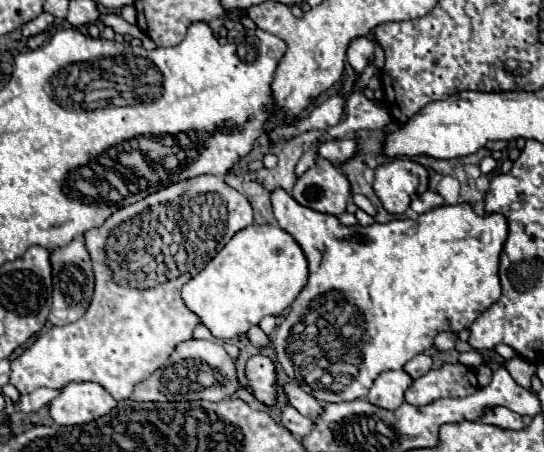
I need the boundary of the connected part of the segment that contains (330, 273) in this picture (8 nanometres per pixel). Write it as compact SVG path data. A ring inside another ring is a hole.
M274 189L270 193L270 203L280 227L298 241L310 265L306 287L292 303L282 325L276 329L276 355L288 377L322 403L342 403L366 397L374 379L382 371L402 369L406 361L430 349L440 331L452 329L458 333L470 327L474 319L480 317L484 309L490 309L490 305L500 297L498 259L508 237L508 223L500 213L478 215L470 203L458 203L430 209L416 221L396 219L384 225L344 227L334 215L298 205L298 201L294 201L294 197L284 189ZM328 291L336 291L336 297L328 297ZM328 299L346 301L332 301L332 325L326 321L326 315L318 315L310 309L312 301ZM350 303L354 303L362 313L358 319L352 319ZM338 333L342 339L334 339Z

